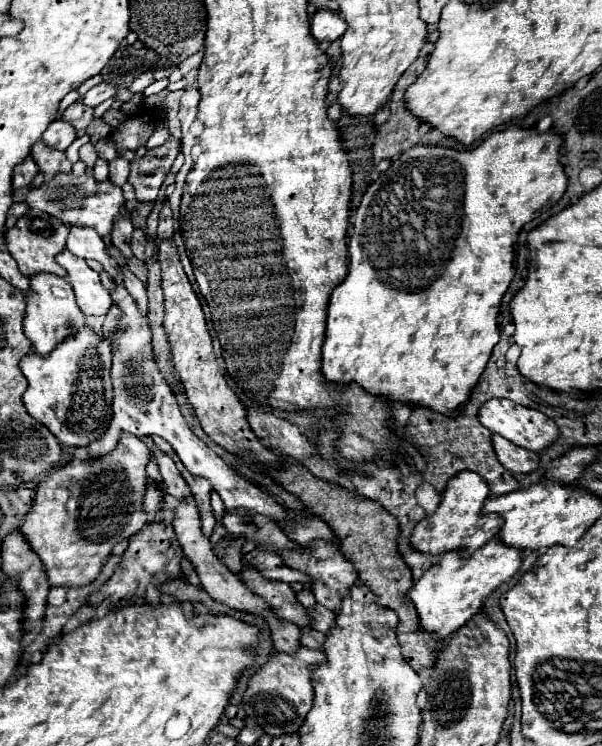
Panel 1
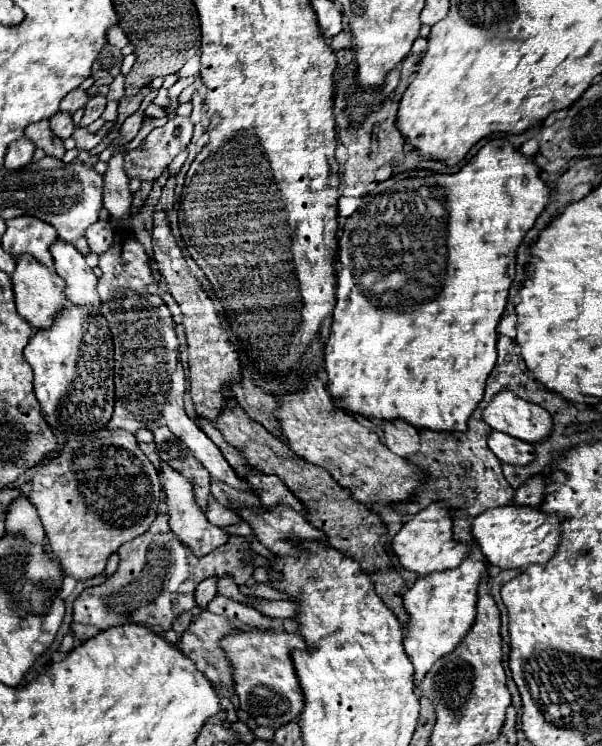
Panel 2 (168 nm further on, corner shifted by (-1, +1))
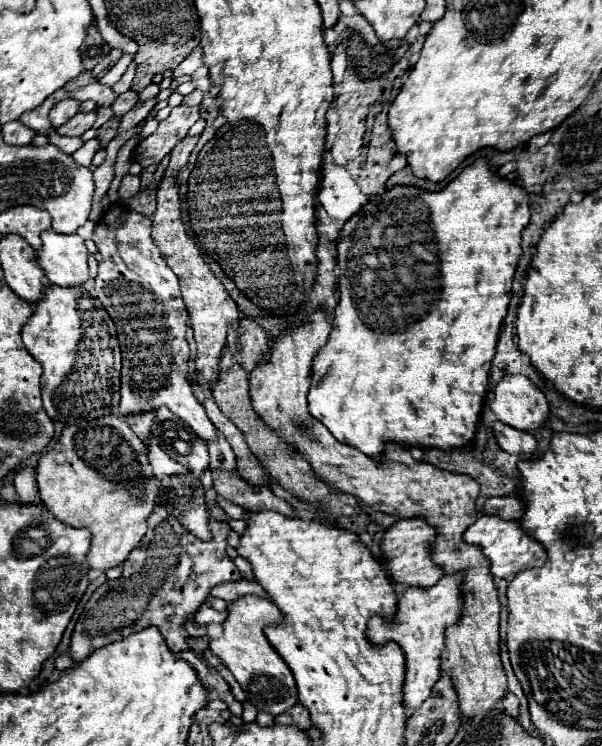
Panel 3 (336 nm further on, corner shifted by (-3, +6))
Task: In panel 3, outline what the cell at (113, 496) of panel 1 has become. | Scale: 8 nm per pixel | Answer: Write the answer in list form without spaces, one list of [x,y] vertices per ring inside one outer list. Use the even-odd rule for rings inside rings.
[[[102,415],[94,423],[72,423],[62,429],[58,445],[40,457],[36,467],[40,497],[62,523],[92,529],[88,563],[92,569],[122,565],[146,535],[146,519],[158,501],[146,443],[128,427],[122,415]]]

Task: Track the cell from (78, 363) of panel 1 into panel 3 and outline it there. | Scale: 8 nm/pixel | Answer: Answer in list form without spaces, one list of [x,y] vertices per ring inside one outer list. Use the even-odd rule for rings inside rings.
[[[46,285],[46,295],[22,327],[22,341],[44,367],[42,403],[50,419],[72,425],[120,413],[122,357],[116,325],[102,303],[88,293],[88,287]]]

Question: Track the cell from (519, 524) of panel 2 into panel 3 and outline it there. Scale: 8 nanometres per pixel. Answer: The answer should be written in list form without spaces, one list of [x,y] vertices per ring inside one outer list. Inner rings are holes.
[[[482,515],[472,523],[466,533],[464,541],[470,545],[476,545],[484,551],[484,555],[490,561],[490,571],[496,579],[506,579],[512,581],[514,575],[518,575],[524,569],[530,567],[542,567],[546,563],[546,549],[538,545],[536,539],[532,539],[516,521],[504,521],[496,515]]]

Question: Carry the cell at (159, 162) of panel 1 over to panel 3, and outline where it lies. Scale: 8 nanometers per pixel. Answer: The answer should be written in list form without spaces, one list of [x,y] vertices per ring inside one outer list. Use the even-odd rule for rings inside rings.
[[[186,105],[174,107],[168,119],[160,121],[158,129],[148,139],[138,143],[138,147],[134,149],[134,159],[140,161],[144,167],[160,163],[172,151],[172,147],[176,147],[176,143],[188,135],[188,129],[198,119],[200,119],[198,107],[186,107]]]

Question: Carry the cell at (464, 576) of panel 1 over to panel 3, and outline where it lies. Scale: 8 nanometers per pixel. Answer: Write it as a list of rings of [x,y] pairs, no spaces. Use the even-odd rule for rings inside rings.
[[[452,573],[452,575],[444,575],[434,587],[430,589],[416,589],[416,587],[410,587],[406,589],[404,595],[398,597],[398,609],[394,613],[394,617],[390,619],[390,625],[380,625],[380,617],[372,617],[370,623],[368,623],[368,629],[366,629],[366,637],[372,645],[386,645],[390,641],[398,643],[400,649],[404,651],[404,657],[406,657],[406,681],[404,681],[404,693],[402,693],[402,705],[406,709],[408,715],[412,715],[428,697],[430,697],[430,691],[434,687],[434,683],[440,679],[440,655],[444,651],[444,631],[448,625],[456,623],[458,621],[458,615],[462,611],[462,593],[460,593],[460,579],[458,573]]]

